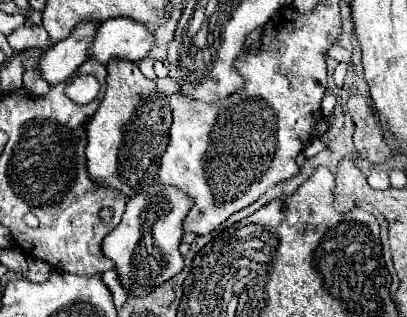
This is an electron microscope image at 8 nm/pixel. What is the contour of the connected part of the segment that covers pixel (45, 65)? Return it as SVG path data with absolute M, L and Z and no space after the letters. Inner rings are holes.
M83 23L83 27L77 27L73 35L69 35L69 39L57 43L55 47L49 47L43 59L37 63L39 75L49 85L57 85L73 77L77 67L87 59L87 49L95 31L97 25Z

